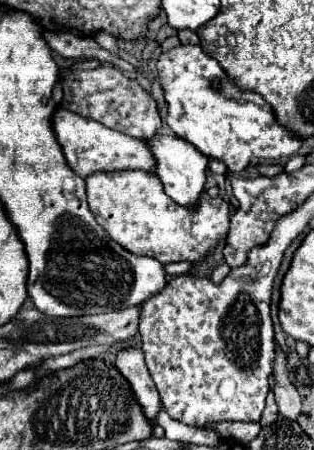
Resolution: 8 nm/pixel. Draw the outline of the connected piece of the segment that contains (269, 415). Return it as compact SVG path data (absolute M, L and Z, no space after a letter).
M270 391L270 395L266 397L266 409L264 409L264 413L262 413L260 425L270 425L270 423L274 423L276 419L278 419L278 405L276 405L274 395L272 395L272 391Z

